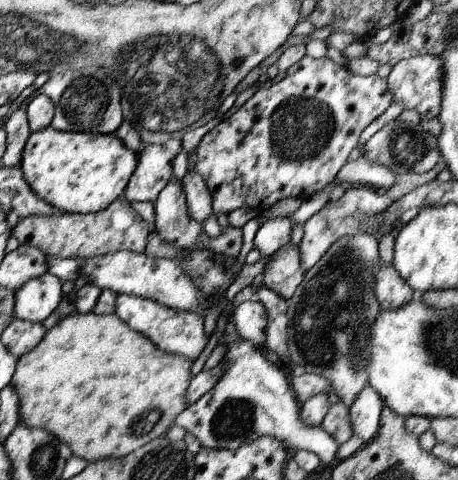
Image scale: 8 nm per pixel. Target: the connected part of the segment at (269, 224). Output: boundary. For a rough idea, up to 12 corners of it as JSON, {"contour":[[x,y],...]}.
{"contour":[[289,218],[260,224],[255,247],[263,257],[289,245]]}

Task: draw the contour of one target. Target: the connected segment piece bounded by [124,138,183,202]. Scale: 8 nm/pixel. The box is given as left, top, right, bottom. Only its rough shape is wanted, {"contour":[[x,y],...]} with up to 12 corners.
{"contour":[[177,138],[140,144],[126,200],[154,202],[173,176]]}

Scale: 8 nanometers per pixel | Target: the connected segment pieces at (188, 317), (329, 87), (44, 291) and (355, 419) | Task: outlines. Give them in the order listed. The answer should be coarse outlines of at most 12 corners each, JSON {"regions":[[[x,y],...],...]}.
{"regions":[[[117,294],[115,313],[162,352],[193,363],[204,316]],[[304,55],[198,144],[214,215],[308,200],[392,102]],[[48,271],[13,294],[15,318],[46,320],[64,297]],[[370,384],[350,406],[352,435],[376,438],[384,407]]]}

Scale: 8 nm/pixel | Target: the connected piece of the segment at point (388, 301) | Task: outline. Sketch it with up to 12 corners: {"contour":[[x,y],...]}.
{"contour":[[380,263],[374,294],[398,310],[416,293],[392,266]]}

